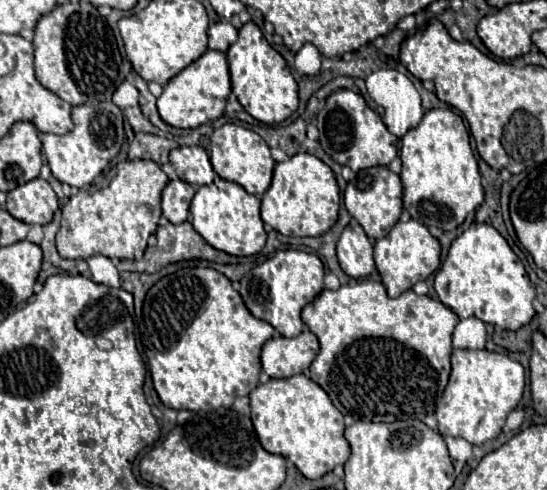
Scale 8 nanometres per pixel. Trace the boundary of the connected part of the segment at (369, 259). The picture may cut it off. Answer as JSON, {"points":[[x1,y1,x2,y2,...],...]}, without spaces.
{"points":[[355,220,347,224,337,242,337,258,343,272,351,278,365,278,375,270,373,246]]}

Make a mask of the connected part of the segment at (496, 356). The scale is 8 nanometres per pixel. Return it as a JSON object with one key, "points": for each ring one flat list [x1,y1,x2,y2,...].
{"points":[[453,350,451,354,451,376,449,384,437,402,435,418,439,422,439,434,445,436,459,436,471,444,483,444,499,436,507,414,519,404,525,388,525,372,523,366,511,360,507,354,489,352,489,350]]}

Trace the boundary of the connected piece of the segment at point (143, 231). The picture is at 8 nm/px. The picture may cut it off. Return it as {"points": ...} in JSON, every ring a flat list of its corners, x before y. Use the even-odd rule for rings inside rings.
{"points":[[125,160,115,164,115,176,111,180,101,178,91,184,87,190,79,190,69,202,63,206,63,220,57,232,57,250,63,258,89,258,93,254,101,254,107,258,127,258,141,260,147,248,149,237,161,218,161,190,169,178,161,170,161,166,153,160]]}

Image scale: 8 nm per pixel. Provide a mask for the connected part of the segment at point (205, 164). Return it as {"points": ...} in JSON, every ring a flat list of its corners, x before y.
{"points":[[201,146,175,148,169,154,169,162,175,166,179,178,183,182,193,184,193,186,211,184,213,178,215,178,215,172,213,172,213,166,209,162,209,156]]}

